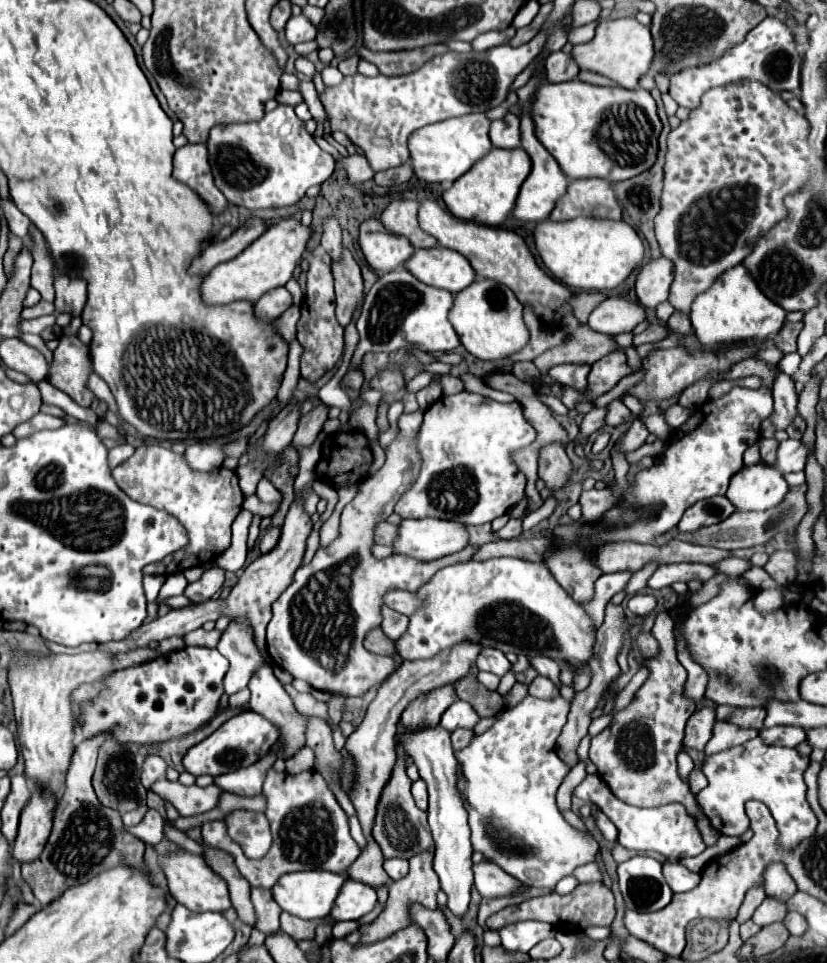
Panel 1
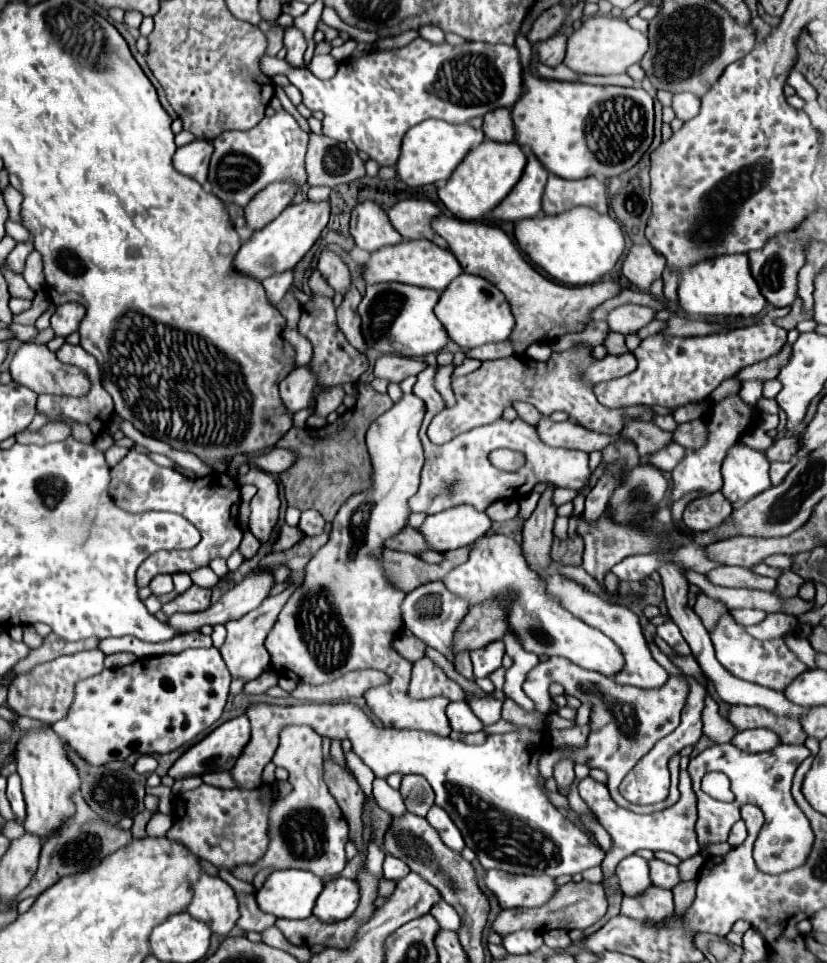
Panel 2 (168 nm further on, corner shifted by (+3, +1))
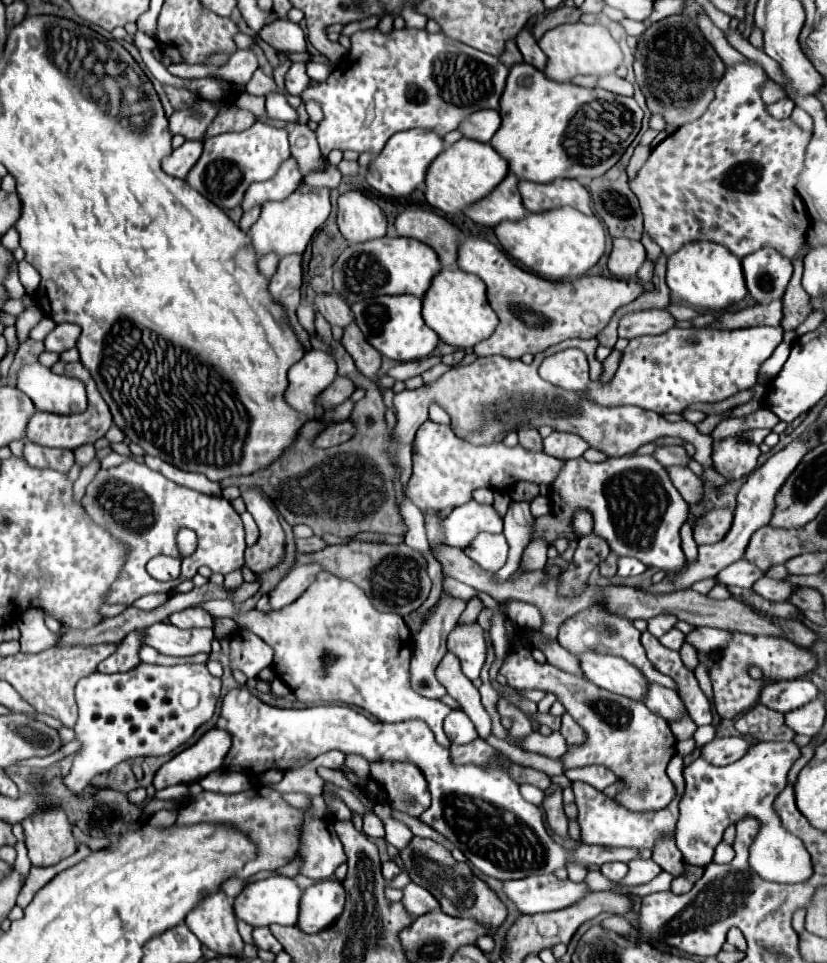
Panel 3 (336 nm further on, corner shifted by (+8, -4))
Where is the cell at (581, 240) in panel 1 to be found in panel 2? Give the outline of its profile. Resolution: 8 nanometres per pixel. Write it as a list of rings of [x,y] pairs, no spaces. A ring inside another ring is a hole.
[[[588,206],[572,208],[560,216],[534,216],[528,220],[520,220],[514,228],[514,236],[518,240],[518,246],[530,256],[534,264],[538,264],[552,280],[566,286],[584,286],[584,284],[600,282],[626,254],[626,240],[622,226],[608,214],[600,214]]]

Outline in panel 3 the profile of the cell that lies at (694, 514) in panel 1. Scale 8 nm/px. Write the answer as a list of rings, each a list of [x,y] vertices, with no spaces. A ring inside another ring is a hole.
[[[713,509],[709,513],[705,513],[693,529],[695,541],[697,545],[709,545],[709,543],[717,543],[721,541],[733,523],[733,513],[729,509]]]

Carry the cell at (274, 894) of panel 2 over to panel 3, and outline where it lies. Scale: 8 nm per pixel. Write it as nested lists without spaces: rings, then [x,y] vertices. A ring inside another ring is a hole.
[[[269,877],[269,879],[261,879],[255,883],[249,883],[233,901],[233,909],[237,919],[245,921],[251,927],[269,927],[273,923],[277,925],[295,925],[297,915],[299,915],[299,897],[301,897],[301,889],[297,887],[297,883],[289,877]]]

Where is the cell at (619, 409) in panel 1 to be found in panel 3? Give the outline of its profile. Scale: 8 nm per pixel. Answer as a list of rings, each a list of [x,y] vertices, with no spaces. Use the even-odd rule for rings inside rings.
[[[675,445],[661,447],[661,449],[657,449],[653,455],[655,455],[655,459],[657,459],[663,467],[671,467],[671,465],[687,467],[687,465],[689,465],[689,459],[691,459],[683,447],[675,447]]]

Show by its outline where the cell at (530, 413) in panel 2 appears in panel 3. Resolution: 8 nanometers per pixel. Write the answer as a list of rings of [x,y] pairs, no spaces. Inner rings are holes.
[[[521,429],[519,431],[519,443],[527,451],[543,451],[543,439],[537,429]]]

